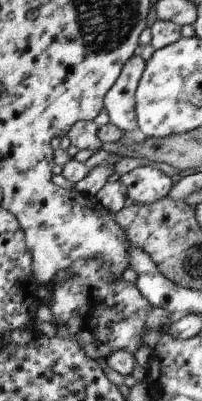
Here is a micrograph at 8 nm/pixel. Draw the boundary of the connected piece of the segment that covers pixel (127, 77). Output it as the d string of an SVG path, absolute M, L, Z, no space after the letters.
M135 54L131 56L131 59L123 66L115 85L111 87L104 97L104 109L110 117L110 122L119 127L119 129L122 129L124 133L126 131L133 131L138 126L135 90L145 66L146 61L140 55Z

